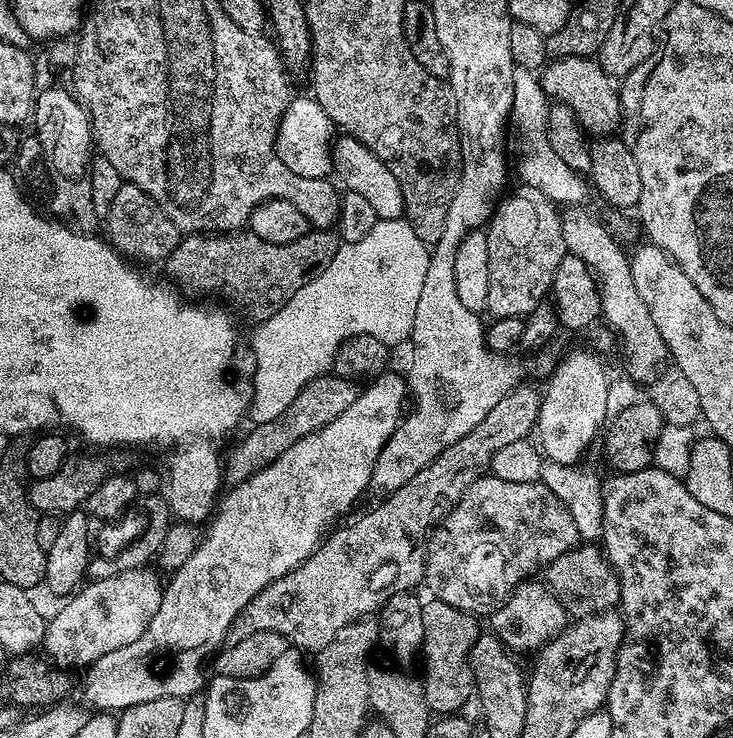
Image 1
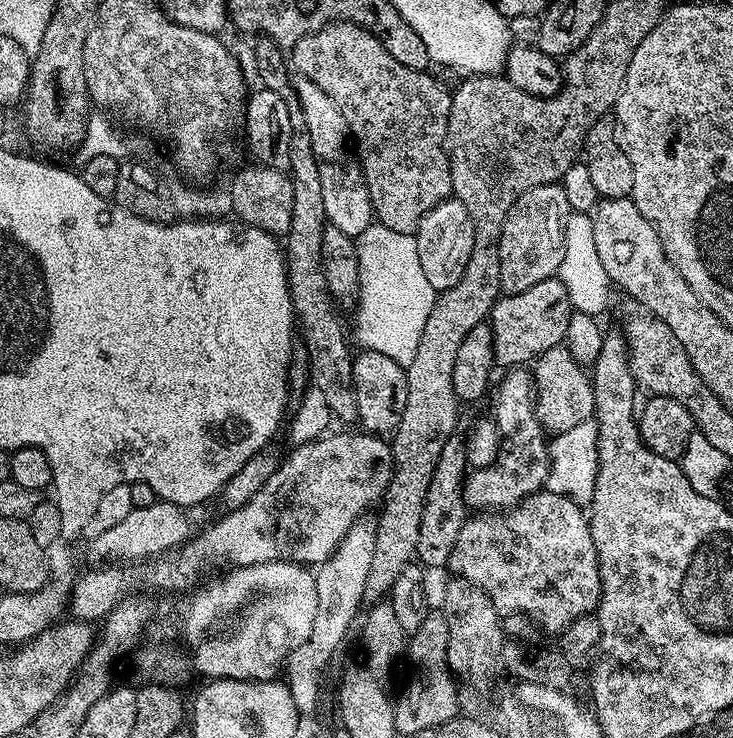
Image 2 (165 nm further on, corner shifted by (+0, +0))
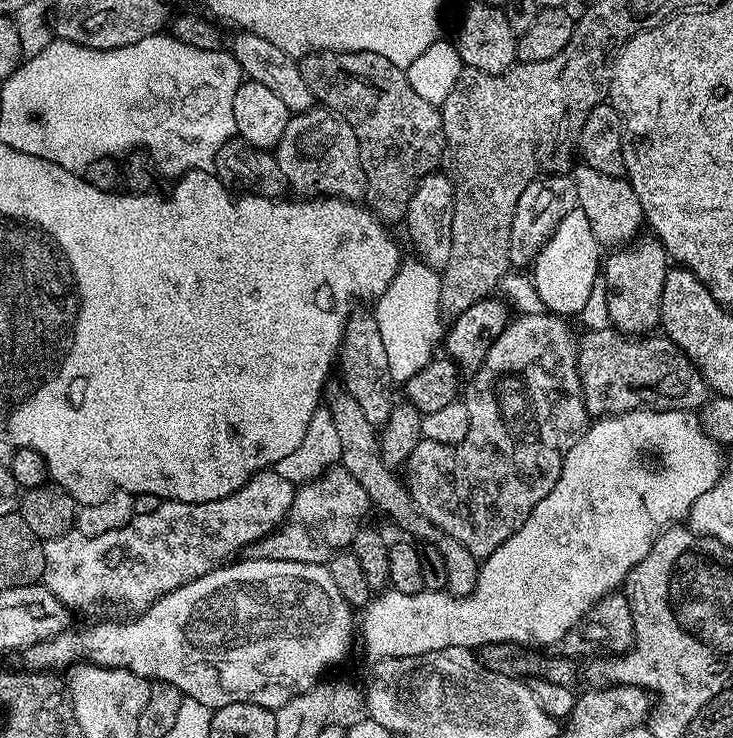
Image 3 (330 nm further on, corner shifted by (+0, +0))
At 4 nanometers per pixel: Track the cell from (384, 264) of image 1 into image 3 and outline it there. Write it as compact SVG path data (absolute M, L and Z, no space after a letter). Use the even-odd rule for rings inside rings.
M419 258L411 259L401 263L390 286L386 286L374 304L378 330L382 334L382 343L386 345L386 358L390 362L390 374L396 382L414 378L422 366L430 363L434 359L432 347L435 344L437 347L442 336L440 272Z

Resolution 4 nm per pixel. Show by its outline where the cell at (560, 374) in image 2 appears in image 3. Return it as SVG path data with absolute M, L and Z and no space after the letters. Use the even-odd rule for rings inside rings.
M611 326L583 335L578 340L576 365L589 417L617 416L645 406L700 410L708 403L710 389L702 374L667 336L625 336Z

